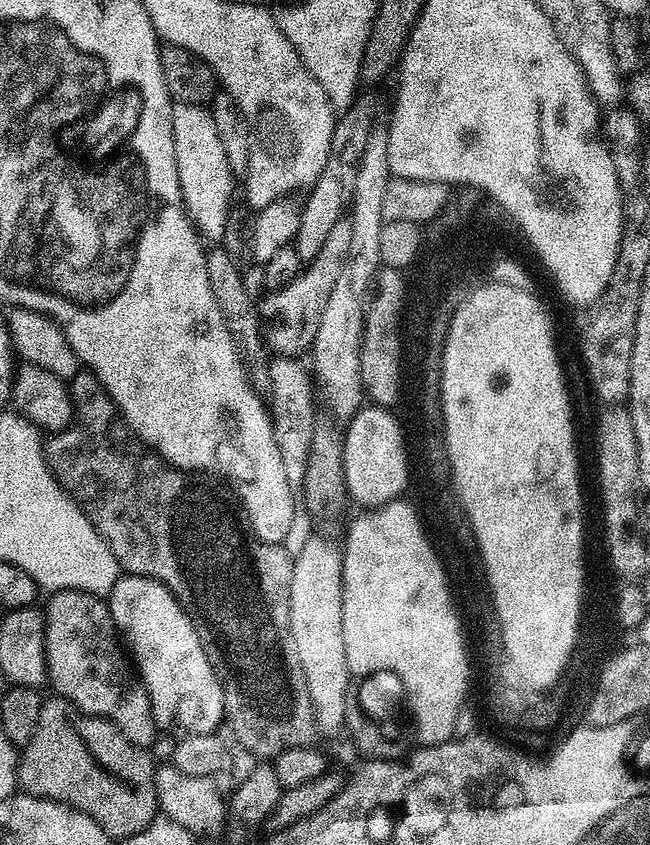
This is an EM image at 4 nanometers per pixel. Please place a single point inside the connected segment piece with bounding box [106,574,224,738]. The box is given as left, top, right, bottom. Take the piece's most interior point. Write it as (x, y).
(185, 696)

